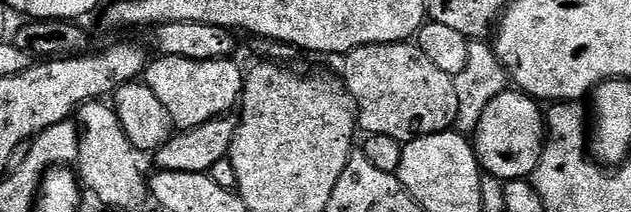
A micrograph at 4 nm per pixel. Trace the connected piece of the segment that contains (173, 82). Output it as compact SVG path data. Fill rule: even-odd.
M158 56L147 63L144 82L150 87L152 94L160 98L160 106L164 106L167 121L175 129L204 126L204 122L233 113L239 107L244 72L234 63L233 59L193 60Z

